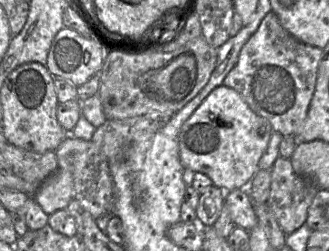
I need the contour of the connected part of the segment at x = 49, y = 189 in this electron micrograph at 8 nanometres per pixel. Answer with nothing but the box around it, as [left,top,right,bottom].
[32,169,74,215]

